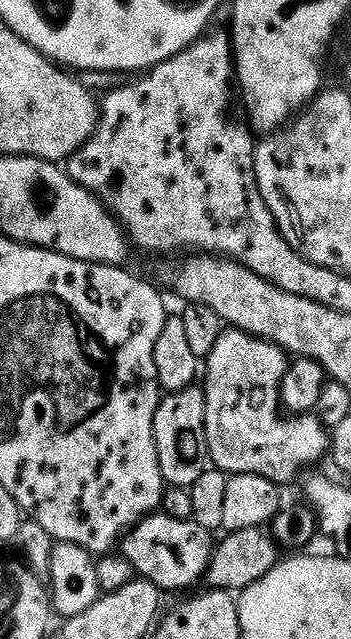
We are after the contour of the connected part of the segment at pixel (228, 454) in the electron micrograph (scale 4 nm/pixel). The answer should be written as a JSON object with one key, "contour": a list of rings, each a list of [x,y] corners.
{"contour":[[[224,328],[219,338],[211,344],[205,358],[201,388],[207,455],[214,468],[228,475],[261,475],[261,479],[269,479],[275,485],[286,487],[302,469],[328,456],[329,433],[318,416],[284,415],[281,412],[279,388],[288,364],[288,354],[279,346],[261,337],[251,337],[239,329]]]}

